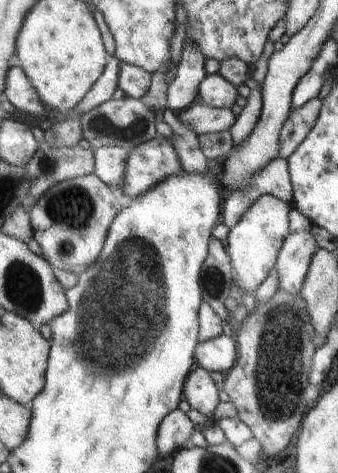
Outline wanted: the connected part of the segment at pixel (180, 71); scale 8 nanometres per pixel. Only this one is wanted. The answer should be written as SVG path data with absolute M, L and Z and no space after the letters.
M186 38L180 63L174 72L176 77L167 87L167 109L184 110L194 102L200 82L207 76L204 71L205 59L201 51Z

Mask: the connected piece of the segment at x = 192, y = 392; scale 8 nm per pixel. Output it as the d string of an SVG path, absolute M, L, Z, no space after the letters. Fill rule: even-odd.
M196 368L190 372L185 383L185 398L190 409L197 411L202 417L209 419L218 408L218 390L204 368Z

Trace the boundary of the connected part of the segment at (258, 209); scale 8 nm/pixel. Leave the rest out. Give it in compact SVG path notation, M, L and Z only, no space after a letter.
M263 195L252 204L252 207L242 216L236 227L230 229L228 236L228 255L233 270L234 288L229 296L240 308L254 308L254 292L276 268L277 257L285 240L292 230L289 228L289 211L292 204L279 200L273 195Z

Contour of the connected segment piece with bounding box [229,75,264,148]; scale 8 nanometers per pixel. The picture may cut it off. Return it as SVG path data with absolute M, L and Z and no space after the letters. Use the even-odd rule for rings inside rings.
M248 76L244 84L248 86L246 106L242 108L242 113L235 119L234 125L229 129L232 133L234 147L240 147L252 136L257 124L261 119L261 111L264 107L264 98L261 96L260 85L257 84L252 76Z

